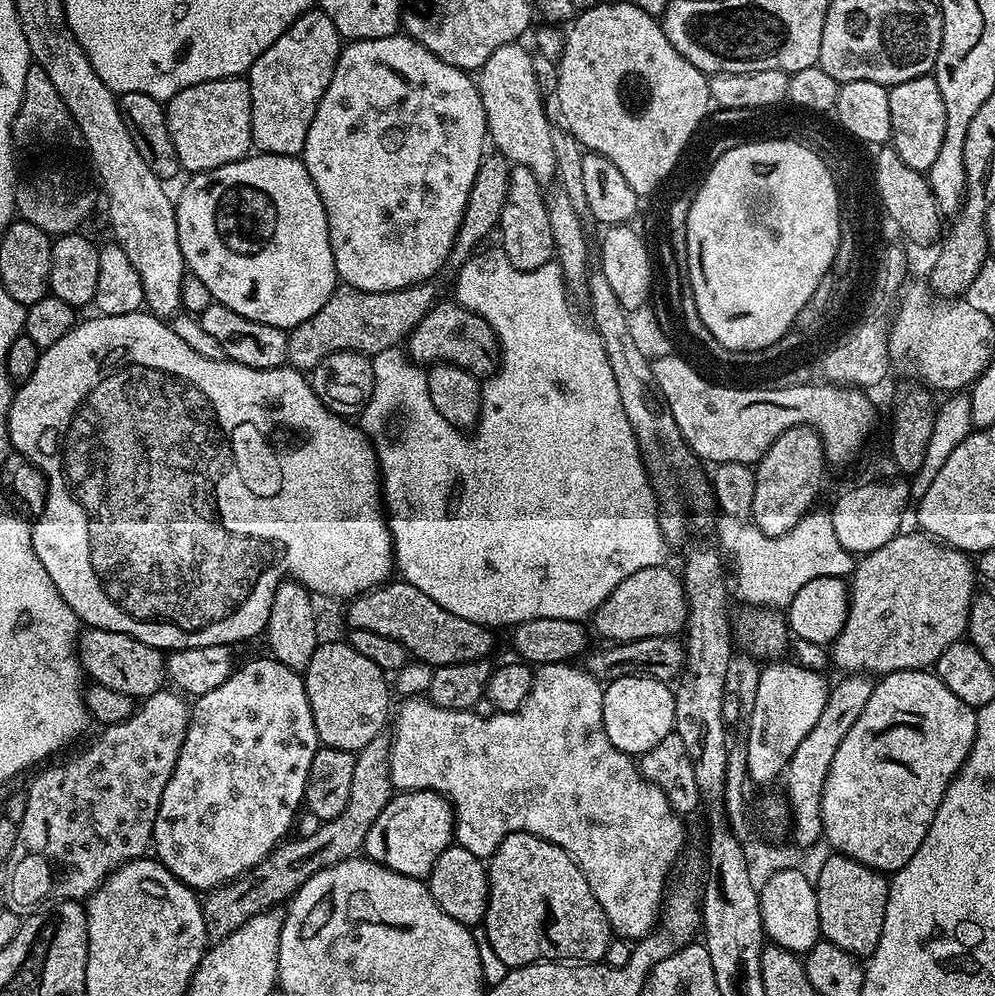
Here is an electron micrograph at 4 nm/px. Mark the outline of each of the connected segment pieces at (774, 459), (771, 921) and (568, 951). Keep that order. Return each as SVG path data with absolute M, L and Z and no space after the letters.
M801 426L783 432L755 465L751 523L767 536L785 536L797 522L813 511L815 504L812 503L820 492L824 468L826 469L824 444L813 428Z
M796 866L784 868L759 888L760 913L764 935L771 943L788 952L807 954L822 937L818 922L816 885L810 876L799 870L800 868Z
M515 832L506 838L502 838L502 842L495 854L487 857L486 867L488 869L488 905L482 921L482 930L486 934L486 938L490 938L490 946L494 946L498 958L502 958L502 962L508 969L521 968L527 964L541 962L603 961L606 950L614 939L614 933L606 914L602 910L602 906L598 906L598 898L594 898L594 894L590 890L590 882L586 882L582 870L576 865L574 858L570 858L570 854L566 854L566 850L562 850L554 842L546 842L529 832Z

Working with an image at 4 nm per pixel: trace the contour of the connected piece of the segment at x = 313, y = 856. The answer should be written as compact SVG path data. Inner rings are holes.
M381 734L366 742L366 746L362 746L362 750L355 753L354 783L350 786L350 802L346 810L338 814L338 818L323 821L320 829L314 834L277 844L266 859L258 862L258 866L254 866L220 888L213 888L203 897L202 907L209 941L215 942L226 938L234 934L238 926L250 922L250 918L254 918L256 914L283 905L310 877L318 874L318 870L361 855L366 834L372 832L375 820L382 814L382 810L386 810L394 795L390 778L391 753L387 735Z

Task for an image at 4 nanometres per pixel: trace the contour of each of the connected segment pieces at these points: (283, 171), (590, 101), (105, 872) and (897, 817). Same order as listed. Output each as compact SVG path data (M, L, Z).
M249 154L243 160L235 160L226 166L218 166L209 172L197 172L187 177L180 197L175 197L176 225L178 226L178 246L182 246L182 258L187 271L198 274L210 290L213 301L230 306L242 318L250 318L254 322L262 322L266 326L283 328L285 330L298 326L308 318L313 318L322 306L326 305L338 285L334 254L330 246L330 226L326 218L326 210L322 206L322 198L306 170L303 159L294 156L269 156L267 154Z
M598 2L590 10L579 13L575 18L576 21L573 19L567 25L564 49L558 61L560 73L556 76L556 100L560 103L561 117L559 116L559 119L565 127L573 132L574 138L587 151L597 152L610 158L610 162L614 162L614 166L618 166L622 178L626 178L626 182L630 182L630 190L634 190L637 197L651 197L652 194L648 188L652 188L652 185L660 179L660 176L664 175L673 161L681 161L688 139L695 134L696 127L703 122L704 115L707 114L708 108L710 109L708 76L697 70L686 58L682 58L682 54L678 54L678 50L674 50L674 46L670 46L670 38L666 38L661 21L657 17L646 14L646 10L638 10L638 6L634 6L630 2L624 2L624 4Z
M161 690L152 696L143 697L139 701L138 707L130 714L130 718L126 718L117 724L107 725L101 731L104 733L85 752L80 752L77 756L72 756L69 760L64 760L61 764L56 764L53 768L46 769L45 772L37 771L35 773L37 776L33 778L32 785L27 785L26 788L28 805L26 806L26 815L22 817L22 822L18 826L18 842L14 842L14 854L10 854L6 865L6 871L8 871L8 900L13 904L9 904L13 909L39 909L45 903L43 900L47 896L50 898L49 901L52 902L62 900L83 901L103 884L113 868L120 868L124 864L129 864L132 860L141 859L147 853L144 851L149 851L152 842L152 831L154 830L154 818L158 814L162 790L166 790L166 782L170 782L170 774L178 762L178 754L182 750L182 742L186 738L189 715L189 701L179 691Z
M932 670L915 672L889 672L875 681L866 710L858 714L858 722L850 726L842 746L830 762L830 774L826 774L826 786L822 786L823 839L837 853L854 858L875 872L896 872L922 846L938 806L952 779L972 749L976 737L977 709L970 707L958 694L946 690L946 686Z

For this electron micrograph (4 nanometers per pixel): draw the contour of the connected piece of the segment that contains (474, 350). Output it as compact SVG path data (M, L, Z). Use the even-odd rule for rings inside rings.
M454 300L437 301L409 333L407 344L409 359L420 366L453 364L477 378L487 378L499 368L500 344L496 332L481 313L472 312Z

